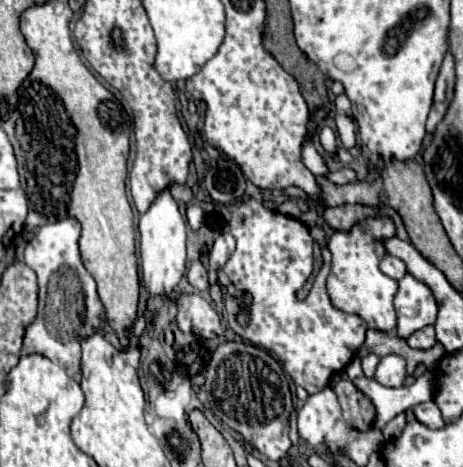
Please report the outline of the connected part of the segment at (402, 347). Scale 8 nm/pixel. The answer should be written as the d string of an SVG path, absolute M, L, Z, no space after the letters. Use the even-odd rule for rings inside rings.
M368 331L366 333L366 341L362 345L362 349L358 351L360 357L374 353L374 355L400 355L406 359L406 373L412 375L418 363L424 363L428 369L432 369L440 357L446 355L446 351L442 349L442 345L434 345L428 351L420 351L420 349L412 349L406 341L402 341L396 335L390 333L382 333L382 331Z

